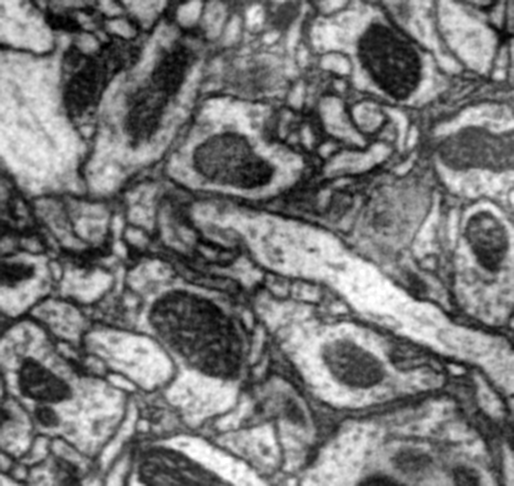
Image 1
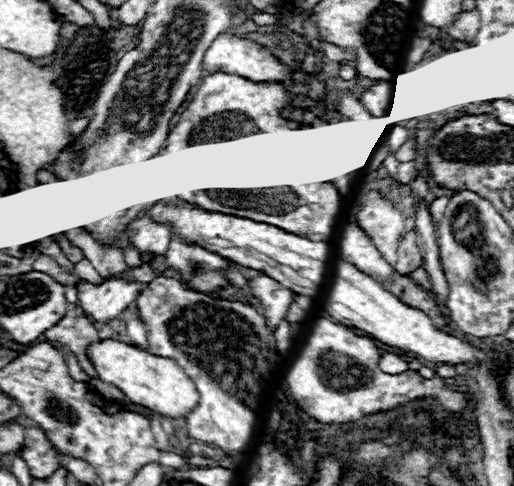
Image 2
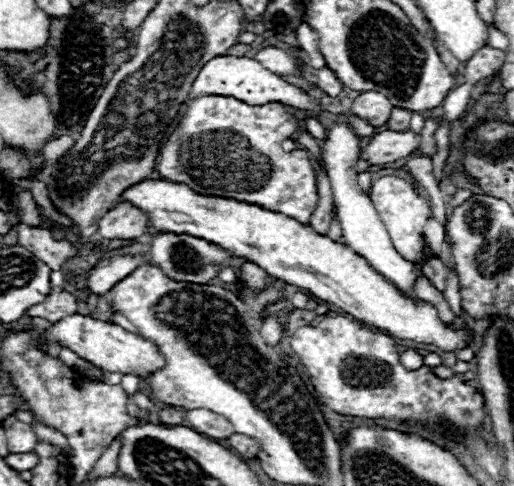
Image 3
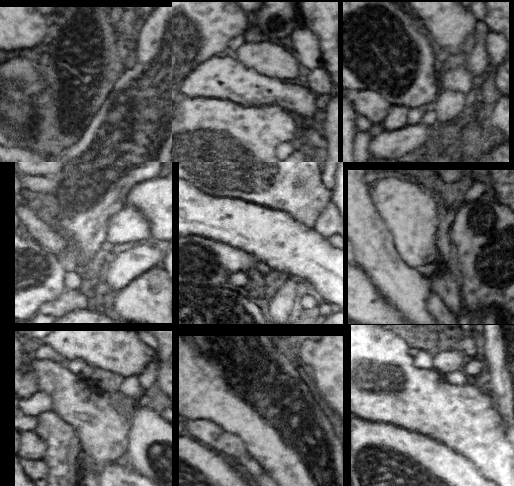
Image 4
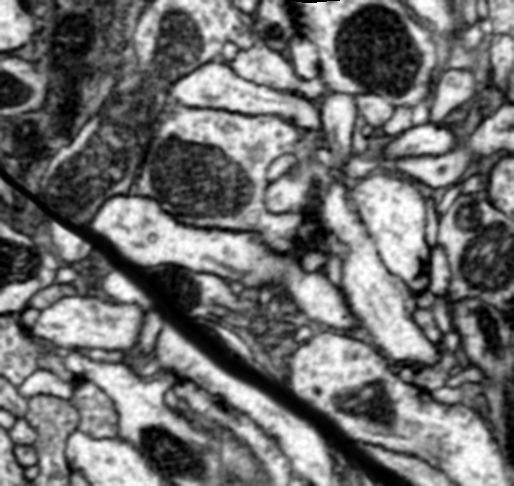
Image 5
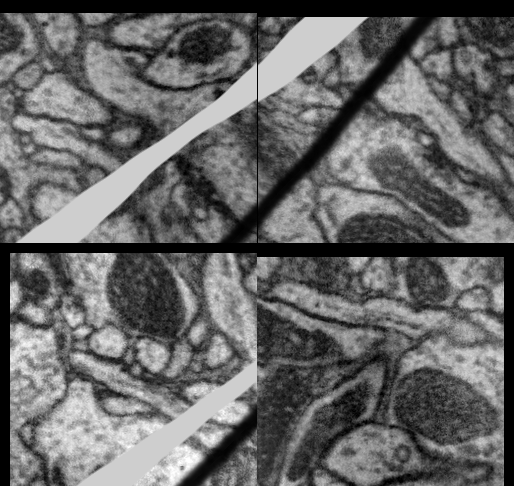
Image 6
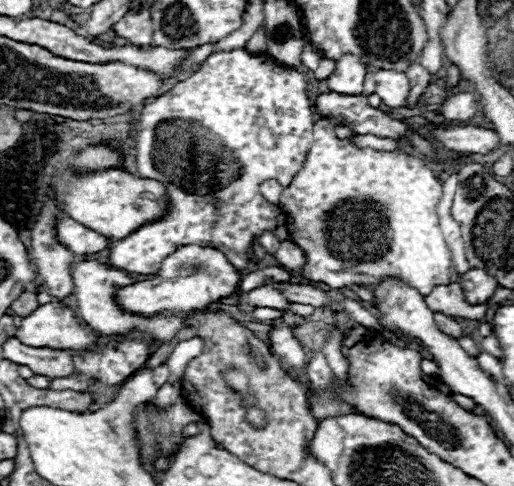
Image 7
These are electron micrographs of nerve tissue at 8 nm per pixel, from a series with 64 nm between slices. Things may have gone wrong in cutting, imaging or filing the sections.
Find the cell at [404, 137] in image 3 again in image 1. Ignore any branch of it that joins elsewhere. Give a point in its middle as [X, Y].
[347, 162]

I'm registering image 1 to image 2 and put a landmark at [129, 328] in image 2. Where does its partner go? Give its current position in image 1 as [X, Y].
[112, 308]

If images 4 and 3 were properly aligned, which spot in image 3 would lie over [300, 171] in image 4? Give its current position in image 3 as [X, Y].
[293, 172]

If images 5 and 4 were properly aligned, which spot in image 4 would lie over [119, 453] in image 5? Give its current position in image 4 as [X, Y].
[126, 468]

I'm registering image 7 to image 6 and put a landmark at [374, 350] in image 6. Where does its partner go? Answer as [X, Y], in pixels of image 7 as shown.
[128, 95]

